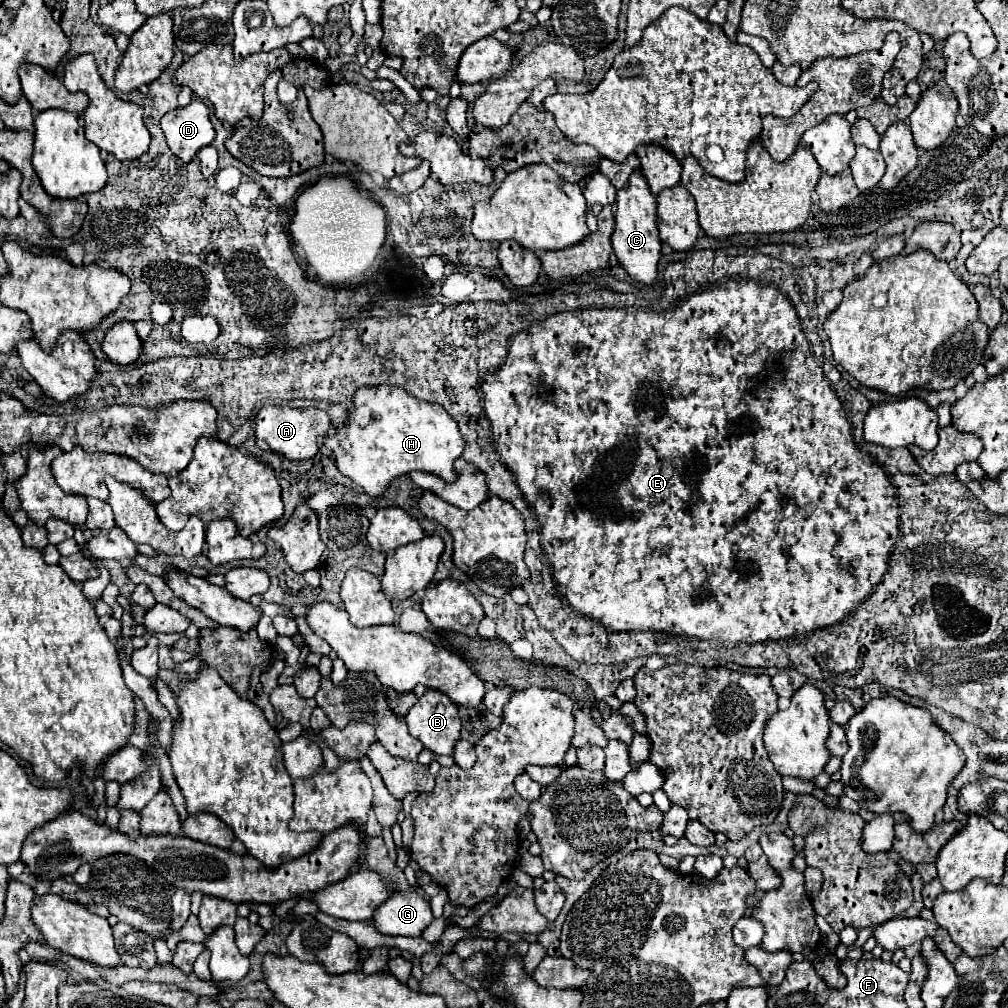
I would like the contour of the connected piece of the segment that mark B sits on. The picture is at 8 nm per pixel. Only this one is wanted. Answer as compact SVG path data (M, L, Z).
M426 691L422 699L404 717L408 731L424 749L436 755L454 755L454 745L460 739L458 707L440 691Z

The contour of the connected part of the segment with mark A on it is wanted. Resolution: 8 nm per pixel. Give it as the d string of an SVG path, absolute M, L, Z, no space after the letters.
M262 407L254 421L254 433L256 433L256 445L264 451L280 453L294 461L306 461L312 459L318 453L316 439L320 435L326 435L332 427L328 413L320 409L294 409L294 407Z

